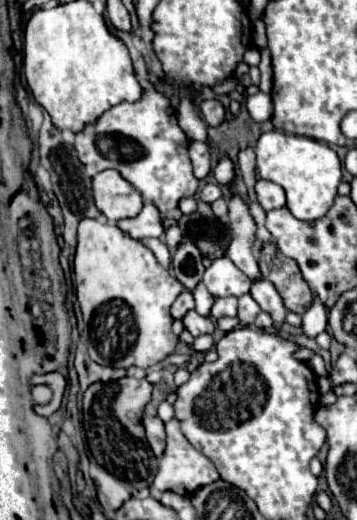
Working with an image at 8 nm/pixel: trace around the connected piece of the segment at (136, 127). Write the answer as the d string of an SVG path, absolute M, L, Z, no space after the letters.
M146 89L136 103L112 107L94 125L86 125L86 129L76 135L76 151L84 165L94 163L98 171L116 169L140 191L144 203L154 205L160 217L168 221L178 221L182 217L178 201L182 197L192 197L198 189L198 179L188 159L188 145L190 141L180 129L170 101L154 89Z

